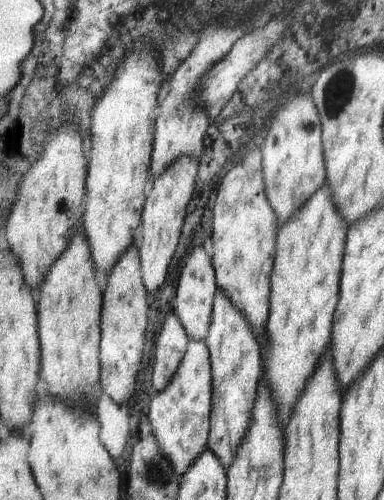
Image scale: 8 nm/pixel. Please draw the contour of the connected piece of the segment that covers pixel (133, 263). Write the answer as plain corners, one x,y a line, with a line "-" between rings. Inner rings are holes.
132,246
114,266
114,271
103,282
103,308
101,313
101,378
102,394
108,394
117,405
128,403
134,397
144,343
148,327
148,290
142,275
141,255

